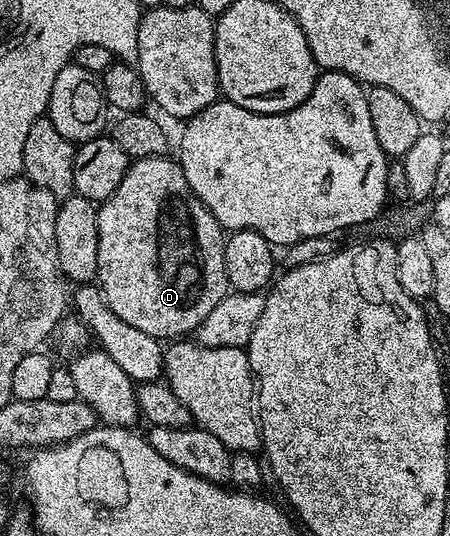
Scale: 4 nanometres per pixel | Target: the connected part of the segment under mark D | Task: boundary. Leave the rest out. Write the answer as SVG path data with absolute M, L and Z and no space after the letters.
M171 157L137 158L122 176L122 184L114 188L114 196L99 203L98 272L96 273L104 302L130 328L146 332L161 340L180 340L191 335L210 316L210 311L229 293L224 244L226 231L194 196L179 161Z

